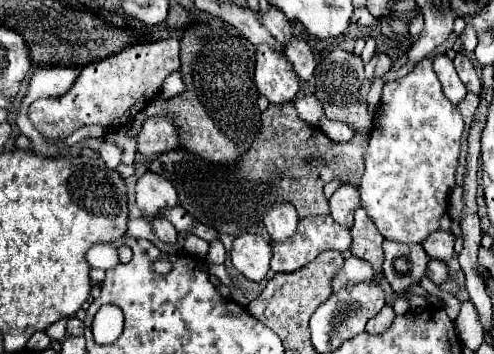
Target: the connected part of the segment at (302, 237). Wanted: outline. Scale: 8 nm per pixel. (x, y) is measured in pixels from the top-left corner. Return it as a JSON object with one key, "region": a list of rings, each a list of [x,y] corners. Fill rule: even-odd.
{"region":[[[322,215],[322,217],[306,217],[298,223],[296,233],[288,239],[288,241],[270,241],[272,245],[272,261],[270,261],[270,269],[274,273],[292,273],[298,271],[302,267],[306,267],[310,261],[314,261],[320,253],[324,251],[340,251],[344,253],[346,249],[350,249],[350,231],[342,229],[330,215]]]}

